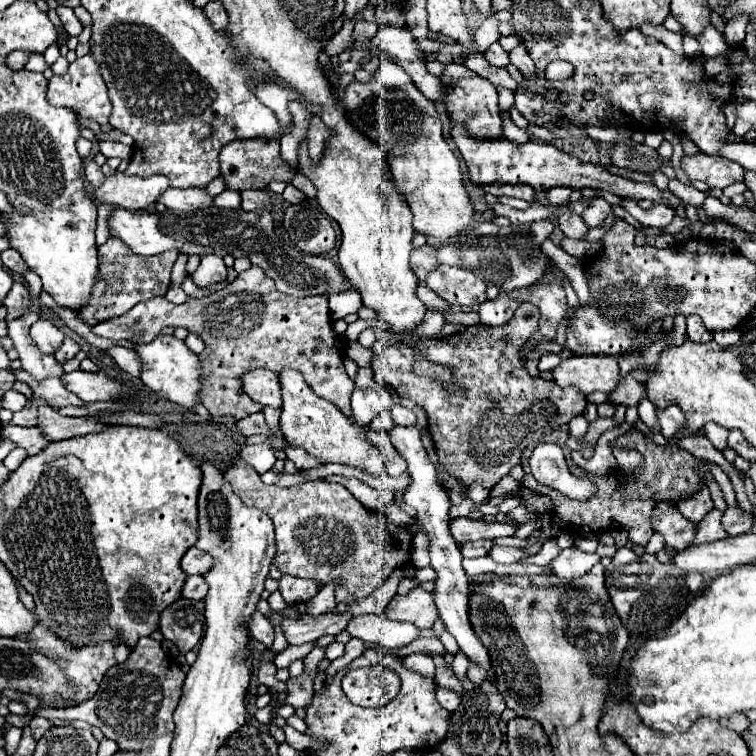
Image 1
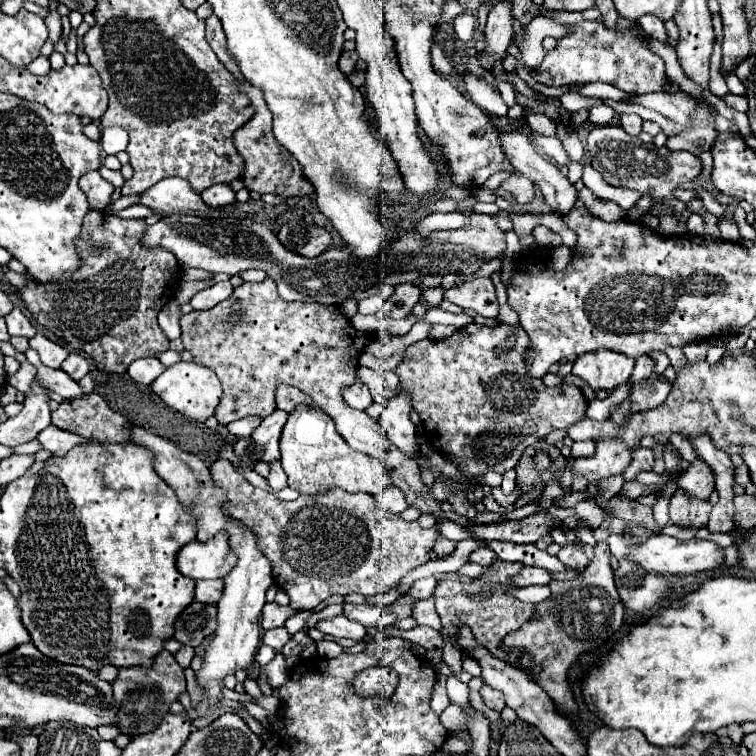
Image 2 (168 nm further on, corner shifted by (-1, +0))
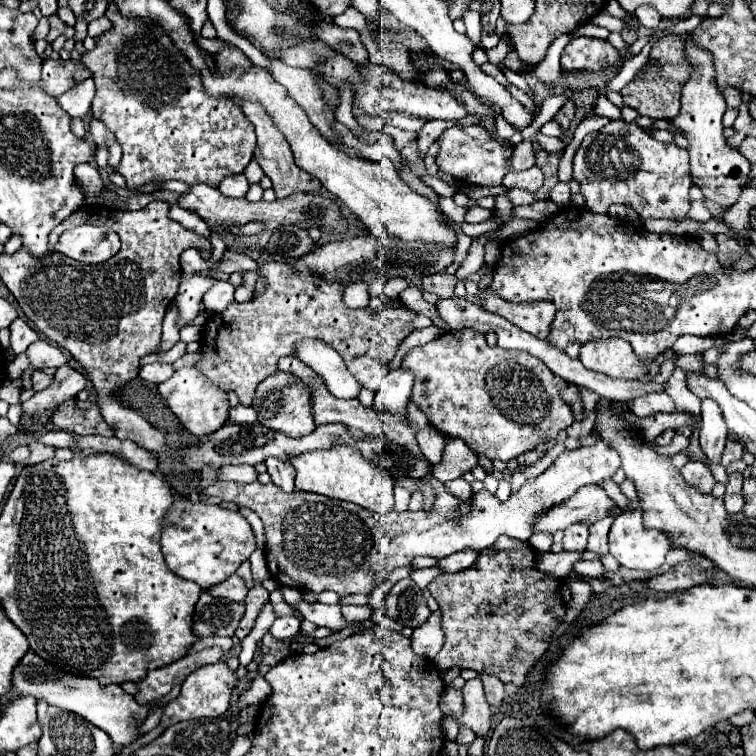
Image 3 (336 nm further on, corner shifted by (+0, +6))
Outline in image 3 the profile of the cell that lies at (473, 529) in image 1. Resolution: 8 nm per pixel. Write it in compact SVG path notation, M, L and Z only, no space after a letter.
M584 486L562 504L556 504L554 508L538 516L532 524L532 532L554 534L558 530L566 530L574 522L594 524L608 516L612 508L616 508L616 504L606 496L604 488Z

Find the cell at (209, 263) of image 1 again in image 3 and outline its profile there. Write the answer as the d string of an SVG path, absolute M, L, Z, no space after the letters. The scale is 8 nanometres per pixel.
M182 274L180 288L174 300L180 310L180 326L186 326L200 312L202 296L212 288L214 282L214 278L204 278L200 274Z

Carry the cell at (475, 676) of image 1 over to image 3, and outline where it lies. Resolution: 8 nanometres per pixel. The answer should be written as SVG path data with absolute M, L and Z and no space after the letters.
M480 678L468 680L462 692L466 692L466 710L462 716L452 718L460 724L470 726L476 734L486 734L490 730L490 706L484 698Z

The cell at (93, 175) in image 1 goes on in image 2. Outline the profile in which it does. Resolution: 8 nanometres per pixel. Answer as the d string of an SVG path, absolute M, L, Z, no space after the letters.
M99 172L83 174L79 180L79 188L87 194L91 210L99 210L99 212L103 212L105 206L111 202L111 194L115 190L107 180L101 178Z

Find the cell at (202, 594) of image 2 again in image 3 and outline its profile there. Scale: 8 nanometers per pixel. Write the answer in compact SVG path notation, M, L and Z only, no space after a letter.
M232 574L224 582L214 584L212 588L208 588L206 592L210 596L214 596L214 598L222 596L222 598L228 598L228 600L234 600L234 602L242 602L246 598L246 594L248 594L248 588L244 586L244 580L242 578L238 578L236 574Z

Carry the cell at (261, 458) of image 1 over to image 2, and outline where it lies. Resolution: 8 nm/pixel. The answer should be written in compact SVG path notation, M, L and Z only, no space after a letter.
M275 410L275 412L269 414L267 418L263 418L261 426L253 432L255 442L259 442L259 446L265 448L263 462L279 460L279 438L281 438L281 430L283 430L287 418L289 418L287 412Z

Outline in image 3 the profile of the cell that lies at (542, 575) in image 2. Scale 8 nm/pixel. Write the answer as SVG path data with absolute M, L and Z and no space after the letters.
M544 552L544 554L536 554L536 562L538 562L538 570L544 574L550 574L554 578L564 578L572 572L572 564L576 560L582 558L582 552Z

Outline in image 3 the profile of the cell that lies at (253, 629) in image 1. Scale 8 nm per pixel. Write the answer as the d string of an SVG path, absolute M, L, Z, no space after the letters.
M280 616L274 620L274 624L270 628L270 634L276 640L288 640L288 638L296 636L298 632L300 632L300 620L294 616Z

